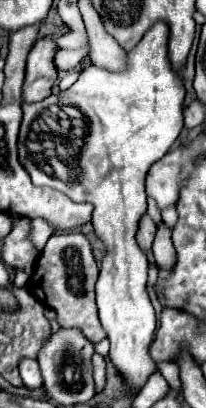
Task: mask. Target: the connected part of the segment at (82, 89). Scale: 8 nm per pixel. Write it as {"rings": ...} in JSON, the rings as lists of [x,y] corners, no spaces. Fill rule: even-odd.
{"rings":[[[158,22],[126,54],[126,70],[110,72],[90,64],[80,72],[78,80],[68,90],[56,96],[52,94],[42,102],[22,104],[24,120],[18,136],[20,164],[30,174],[34,186],[48,186],[70,196],[74,202],[90,202],[94,206],[92,226],[96,236],[106,246],[106,256],[100,264],[100,278],[96,282],[100,322],[106,328],[110,340],[110,360],[116,364],[126,384],[136,392],[146,382],[146,378],[158,370],[156,362],[148,354],[156,330],[154,308],[146,292],[148,260],[136,242],[138,220],[146,214],[144,176],[148,168],[176,142],[182,130],[182,110],[186,98],[184,82],[168,58],[168,36],[168,24]]]}

